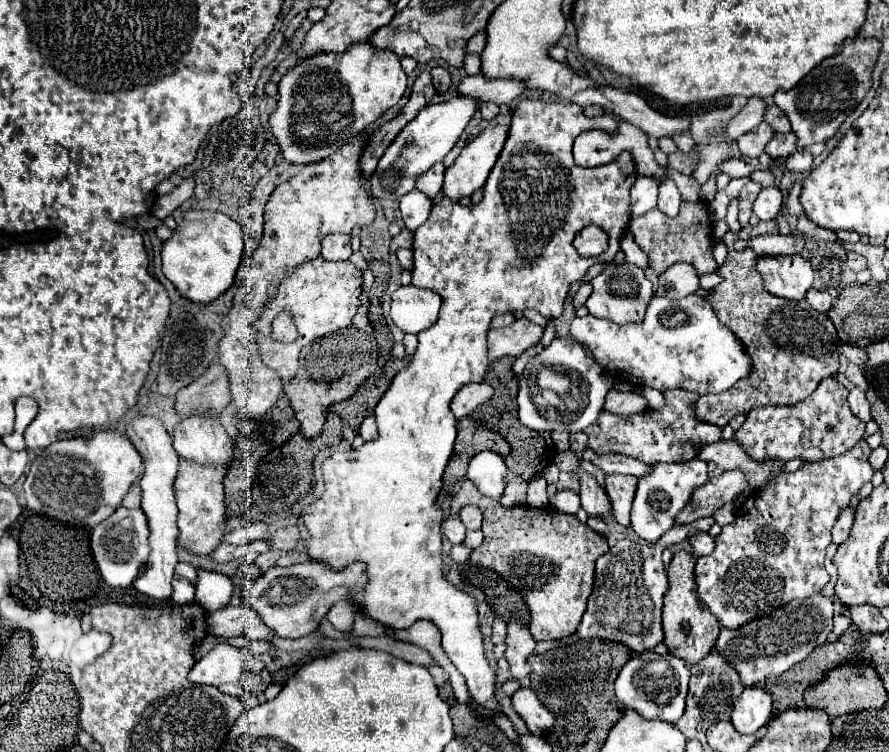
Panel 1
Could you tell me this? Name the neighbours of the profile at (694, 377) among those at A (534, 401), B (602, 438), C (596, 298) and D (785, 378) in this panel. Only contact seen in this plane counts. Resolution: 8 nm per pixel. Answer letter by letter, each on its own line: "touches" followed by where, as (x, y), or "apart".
A: touches (592, 356)
B: touches (684, 390)
C: touches (626, 323)
D: touches (741, 347)

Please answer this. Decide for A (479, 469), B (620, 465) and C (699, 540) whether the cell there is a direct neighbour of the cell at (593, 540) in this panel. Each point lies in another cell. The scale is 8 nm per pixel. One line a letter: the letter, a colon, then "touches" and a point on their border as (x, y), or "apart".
A: touches (481, 492)
B: apart
C: apart

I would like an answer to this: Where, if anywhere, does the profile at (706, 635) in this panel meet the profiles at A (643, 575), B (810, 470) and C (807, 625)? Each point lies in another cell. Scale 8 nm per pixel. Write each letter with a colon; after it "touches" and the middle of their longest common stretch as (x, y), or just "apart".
A: touches (662, 605)
B: touches (698, 597)
C: touches (717, 638)

